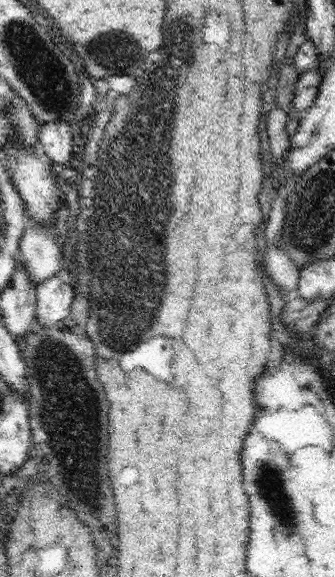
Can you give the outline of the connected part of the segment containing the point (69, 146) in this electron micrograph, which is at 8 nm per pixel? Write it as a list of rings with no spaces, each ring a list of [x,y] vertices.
[[[67,121],[45,123],[39,129],[39,141],[44,145],[47,157],[53,165],[67,165],[73,155],[73,133]]]

